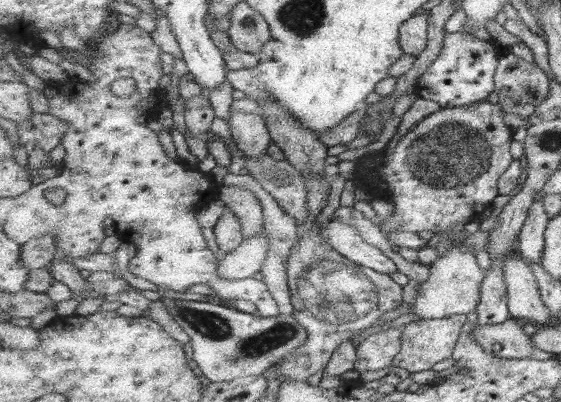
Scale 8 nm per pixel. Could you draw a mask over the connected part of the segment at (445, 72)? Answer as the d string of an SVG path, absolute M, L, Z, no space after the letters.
M461 30L447 33L439 58L429 66L416 85L419 97L434 100L442 108L457 108L487 100L496 91L495 75L502 51L493 41L480 40Z

